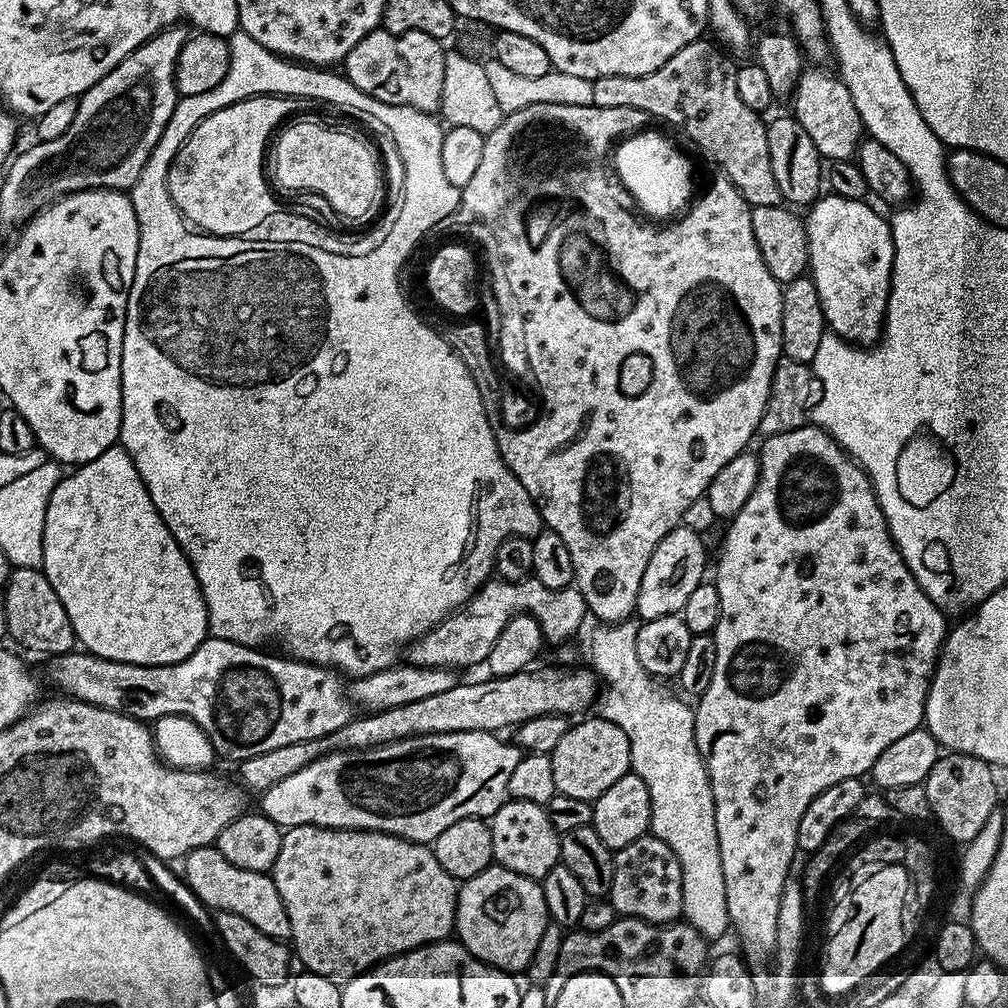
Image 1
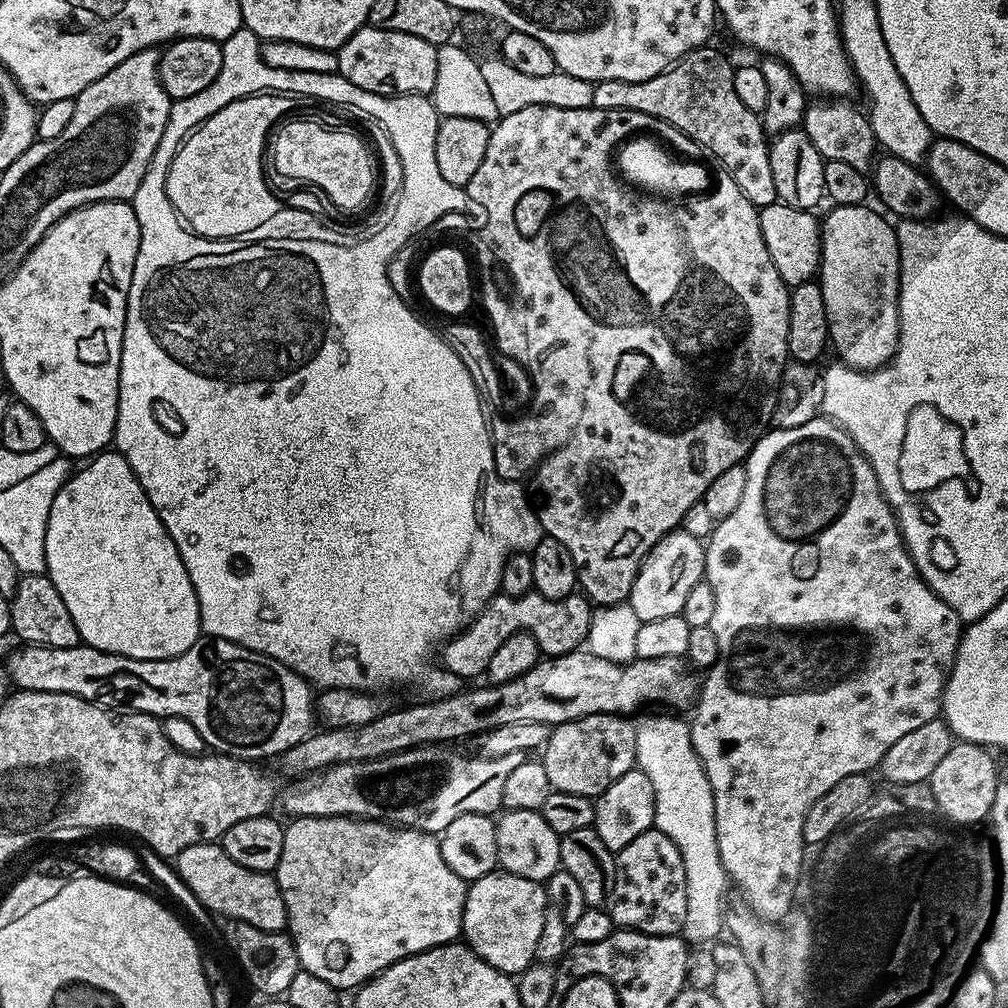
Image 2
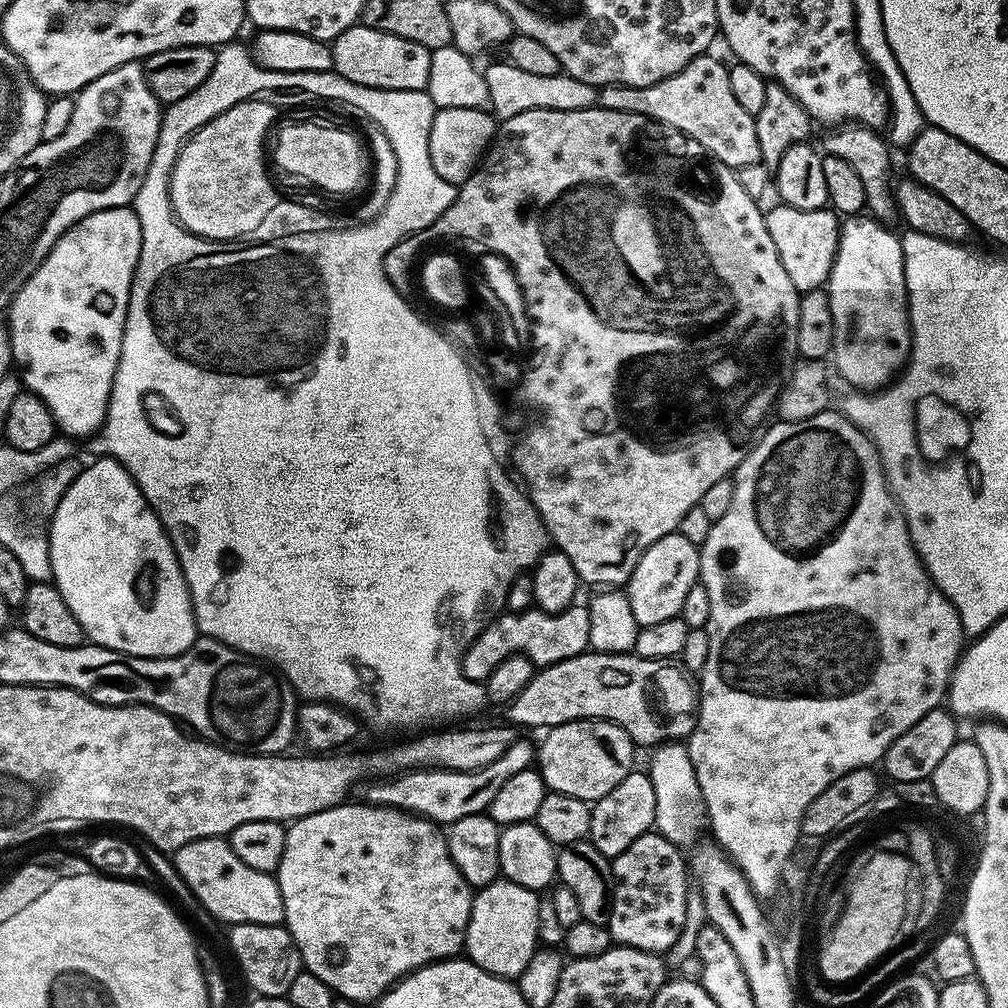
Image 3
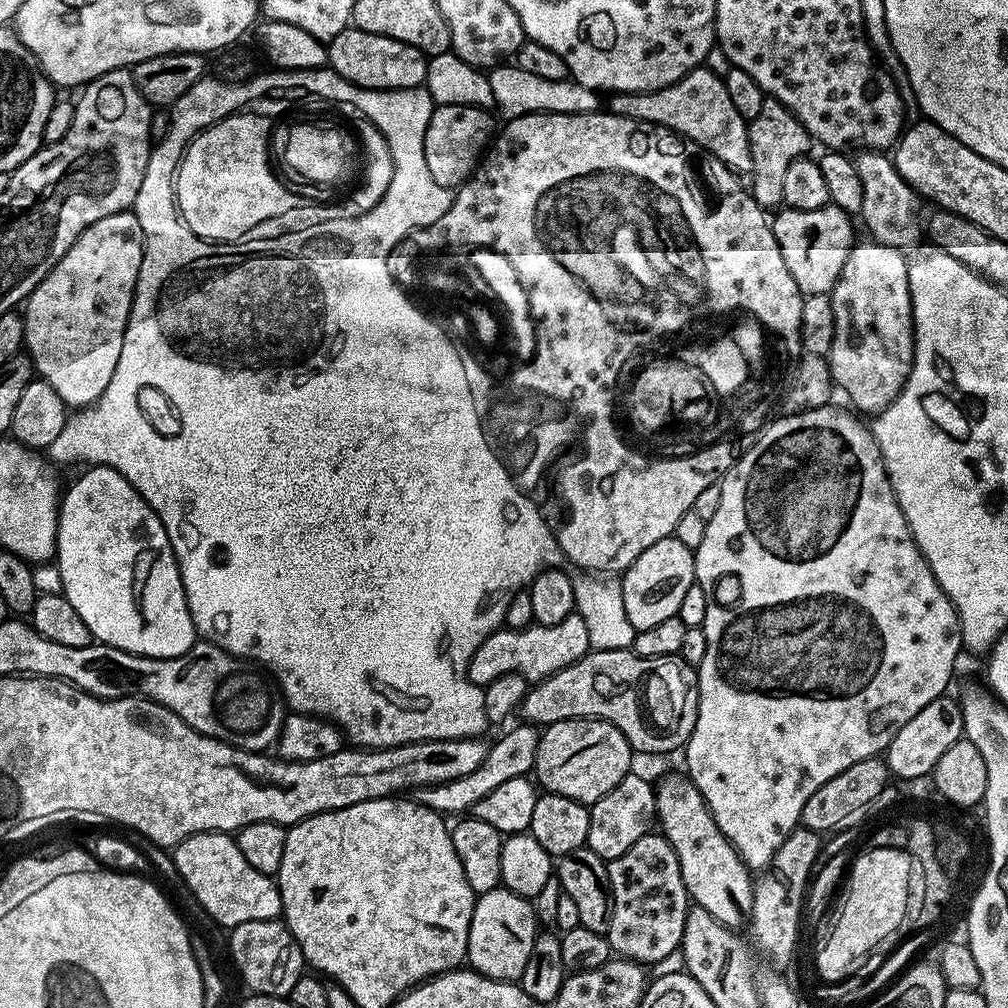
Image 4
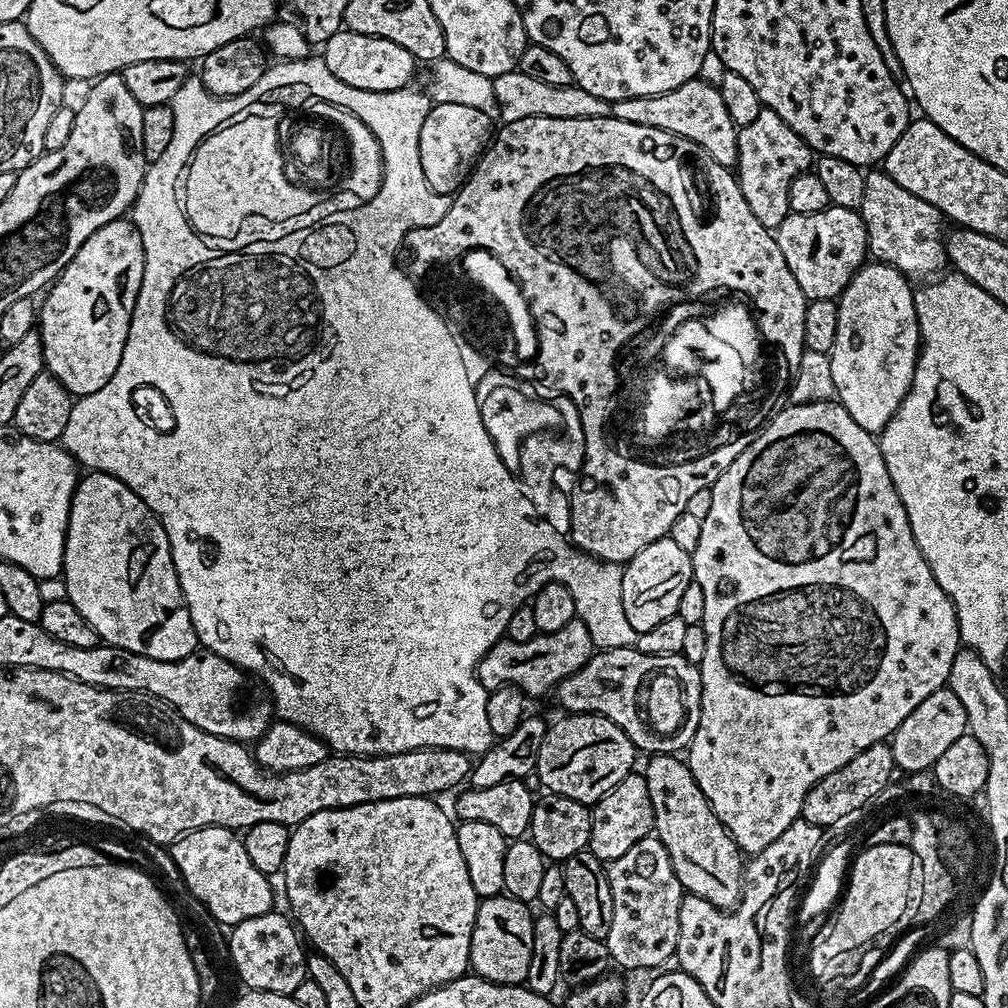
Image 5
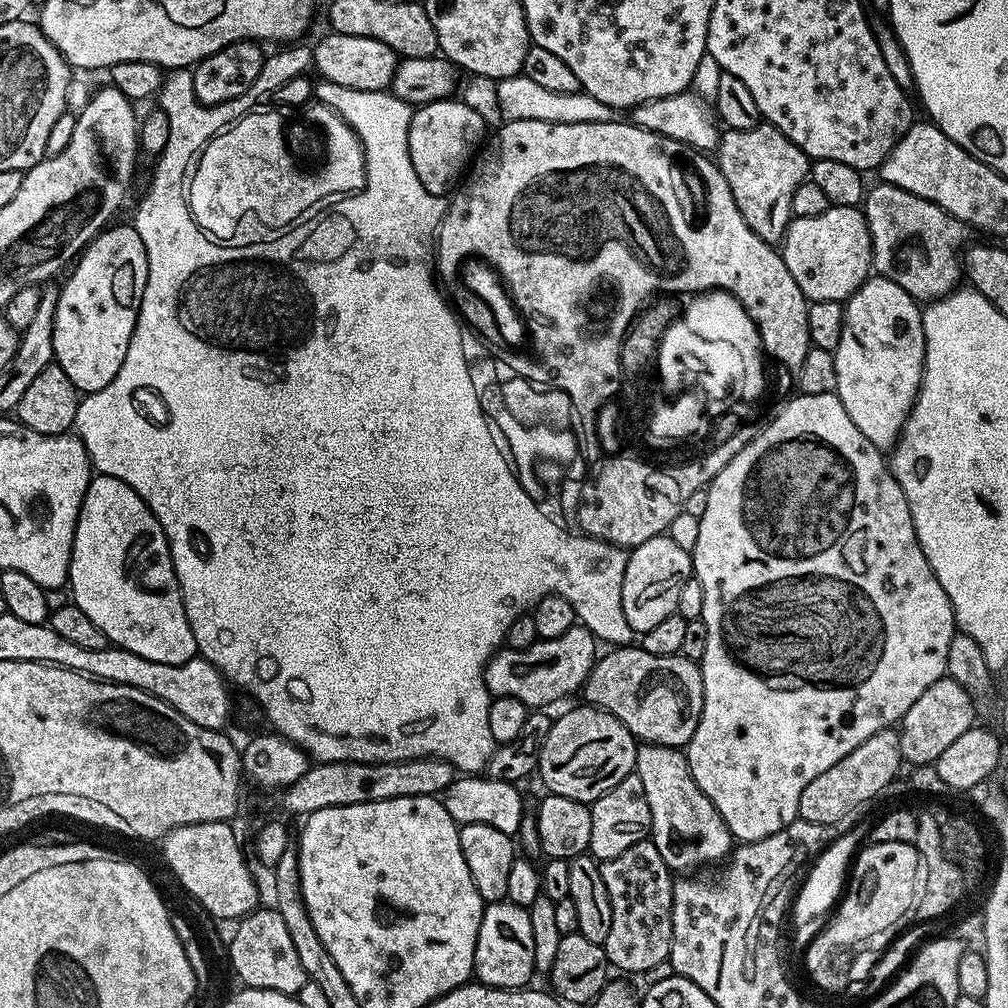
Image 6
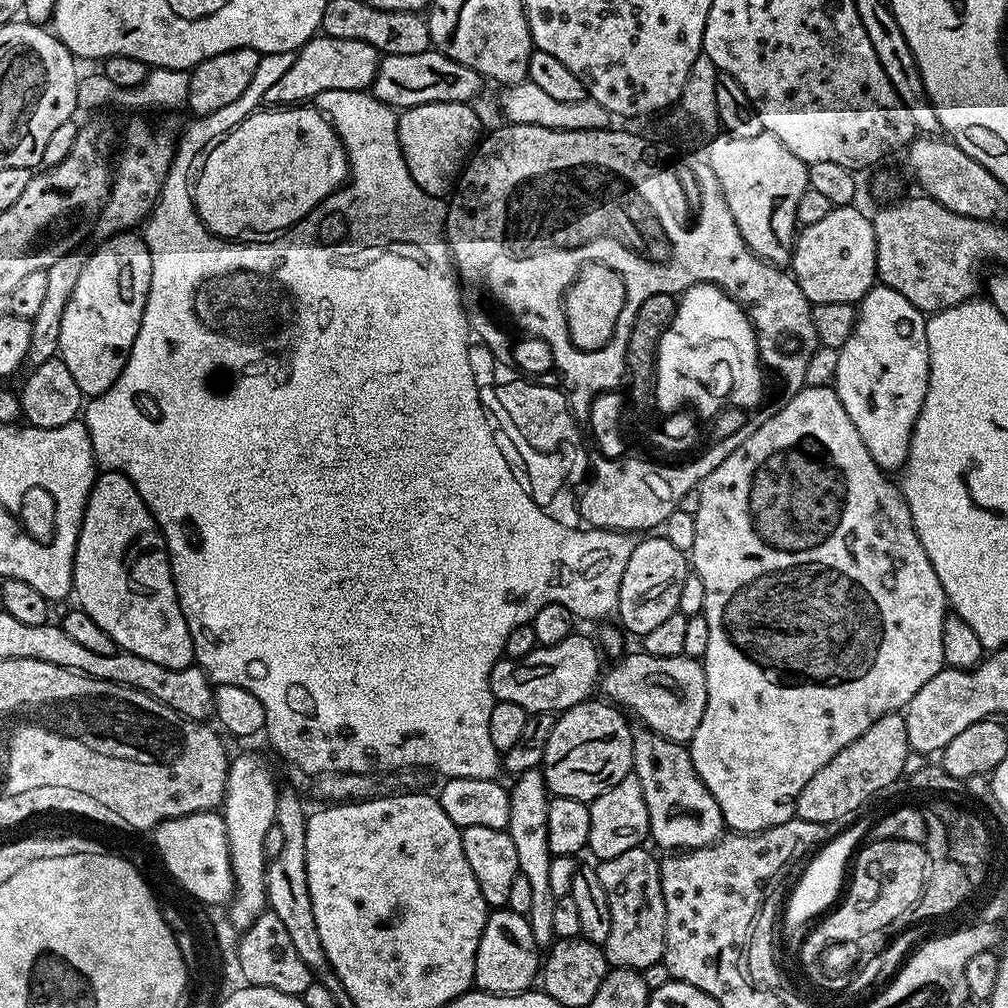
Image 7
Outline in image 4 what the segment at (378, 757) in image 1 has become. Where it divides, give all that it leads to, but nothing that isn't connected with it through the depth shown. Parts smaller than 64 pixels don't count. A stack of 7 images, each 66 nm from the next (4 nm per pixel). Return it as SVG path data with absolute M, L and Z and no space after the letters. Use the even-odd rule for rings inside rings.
M520 722L517 728L510 729L497 744L493 743L489 747L482 766L478 766L478 770L474 770L474 774L466 774L466 778L458 778L454 782L446 782L433 788L419 789L419 803L425 804L426 807L441 814L467 813L478 802L478 798L486 798L486 794L490 794L490 790L502 786L502 782L510 782L510 778L528 776L536 766L539 741L540 732L533 725Z

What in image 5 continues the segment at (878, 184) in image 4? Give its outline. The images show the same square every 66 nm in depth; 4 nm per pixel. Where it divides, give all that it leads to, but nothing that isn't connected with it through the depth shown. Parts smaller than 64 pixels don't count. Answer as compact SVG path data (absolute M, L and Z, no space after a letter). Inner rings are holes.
M872 170L867 173L866 195L862 197L862 206L858 211L866 226L868 256L873 261L894 266L909 278L932 278L941 271L940 267L945 267L945 217L929 202L904 190L885 171Z

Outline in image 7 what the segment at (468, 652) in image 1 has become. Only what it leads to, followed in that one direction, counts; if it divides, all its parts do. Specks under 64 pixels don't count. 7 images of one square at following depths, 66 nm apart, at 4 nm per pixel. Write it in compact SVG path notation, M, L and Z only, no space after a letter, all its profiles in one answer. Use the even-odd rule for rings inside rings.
M573 634L557 644L537 646L526 658L501 658L490 674L490 690L496 700L514 702L514 706L522 706L530 714L559 714L589 699L595 688L597 691L602 676L600 660L601 653L591 635Z

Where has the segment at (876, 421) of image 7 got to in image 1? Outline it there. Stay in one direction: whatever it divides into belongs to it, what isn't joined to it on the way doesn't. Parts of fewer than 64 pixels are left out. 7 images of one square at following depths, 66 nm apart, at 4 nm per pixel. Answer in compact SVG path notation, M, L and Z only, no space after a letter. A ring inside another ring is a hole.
M831 194L821 195L807 212L808 268L818 290L818 302L822 302L825 325L830 329L831 335L841 336L849 344L871 346L877 343L884 330L884 315L892 289L894 242L891 223L885 217L883 220L864 200Z

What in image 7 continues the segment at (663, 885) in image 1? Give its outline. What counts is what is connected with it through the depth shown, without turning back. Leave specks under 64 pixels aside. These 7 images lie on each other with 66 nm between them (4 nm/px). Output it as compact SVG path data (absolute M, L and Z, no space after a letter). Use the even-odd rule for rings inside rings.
M641 846L595 865L610 902L610 934L602 945L612 968L655 968L664 959L666 898L662 898L660 860Z

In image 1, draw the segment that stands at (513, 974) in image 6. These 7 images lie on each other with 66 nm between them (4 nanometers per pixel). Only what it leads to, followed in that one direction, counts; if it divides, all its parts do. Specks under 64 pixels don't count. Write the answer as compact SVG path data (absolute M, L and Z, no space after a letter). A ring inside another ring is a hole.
M490 866L459 885L455 935L469 954L497 970L523 973L549 922L543 887L535 879L514 870Z

